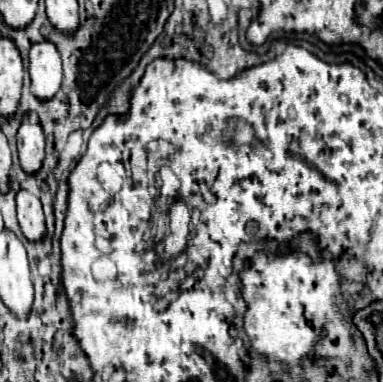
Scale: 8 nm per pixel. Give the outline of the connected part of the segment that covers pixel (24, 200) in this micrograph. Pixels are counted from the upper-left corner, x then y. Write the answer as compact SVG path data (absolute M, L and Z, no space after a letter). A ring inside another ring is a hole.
M20 190L16 196L18 204L18 222L26 240L42 240L46 234L46 218L42 212L42 204L28 190Z

